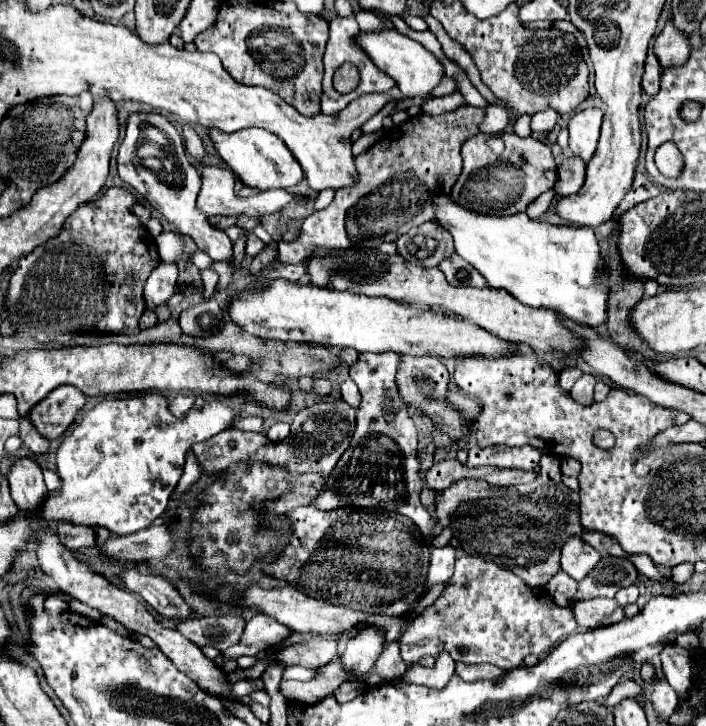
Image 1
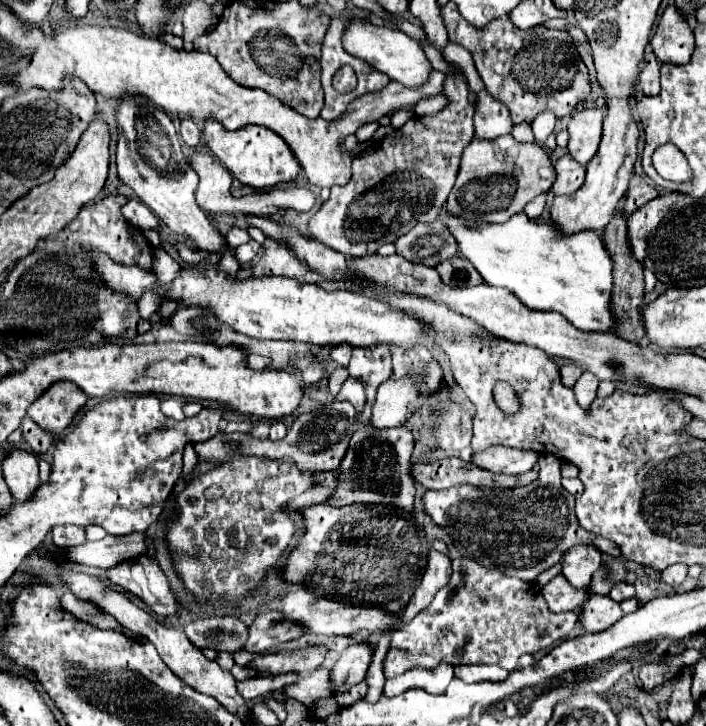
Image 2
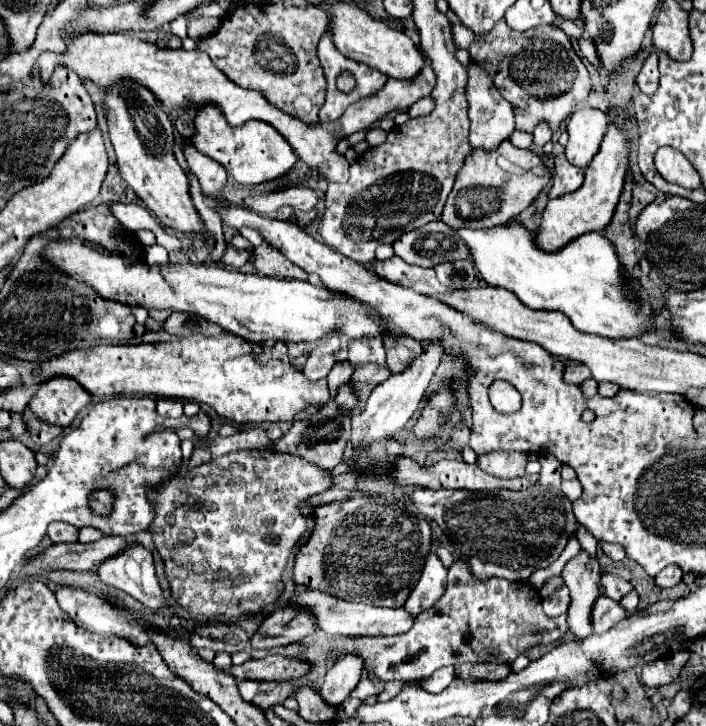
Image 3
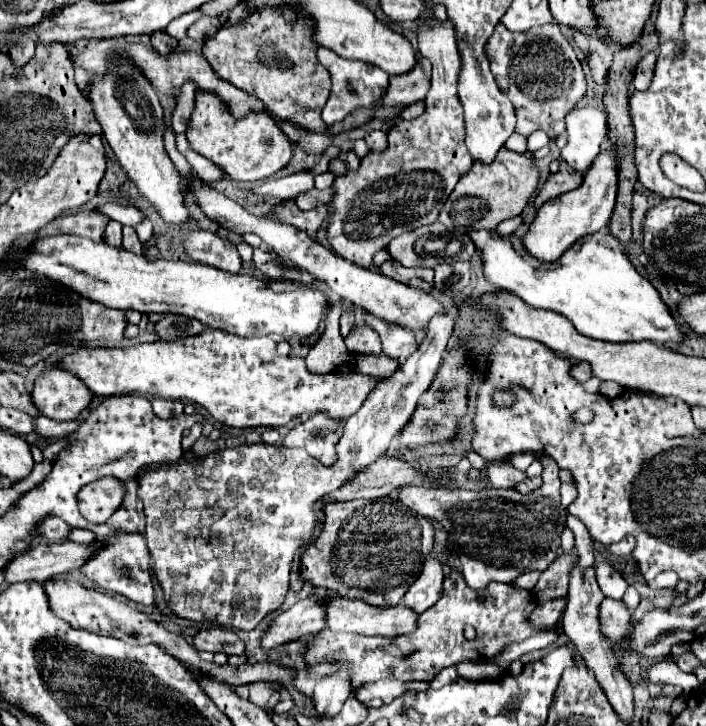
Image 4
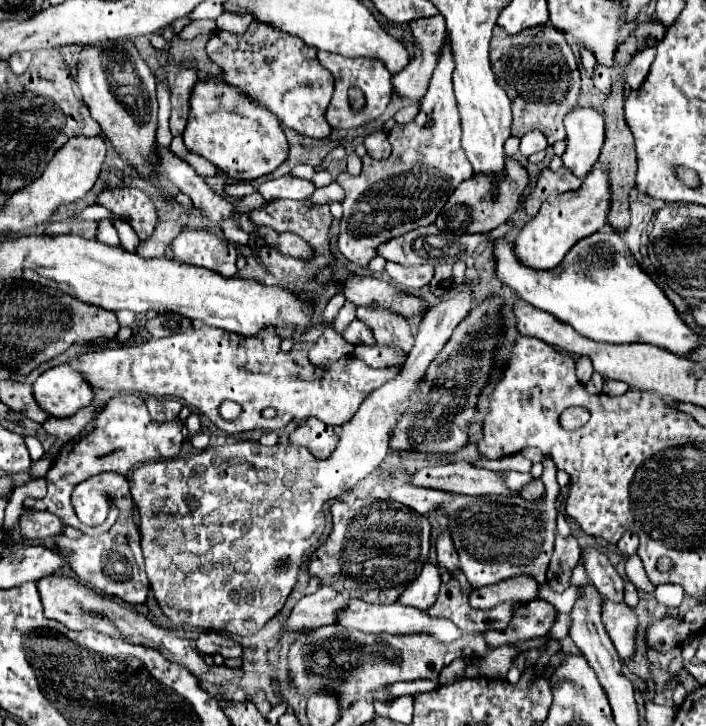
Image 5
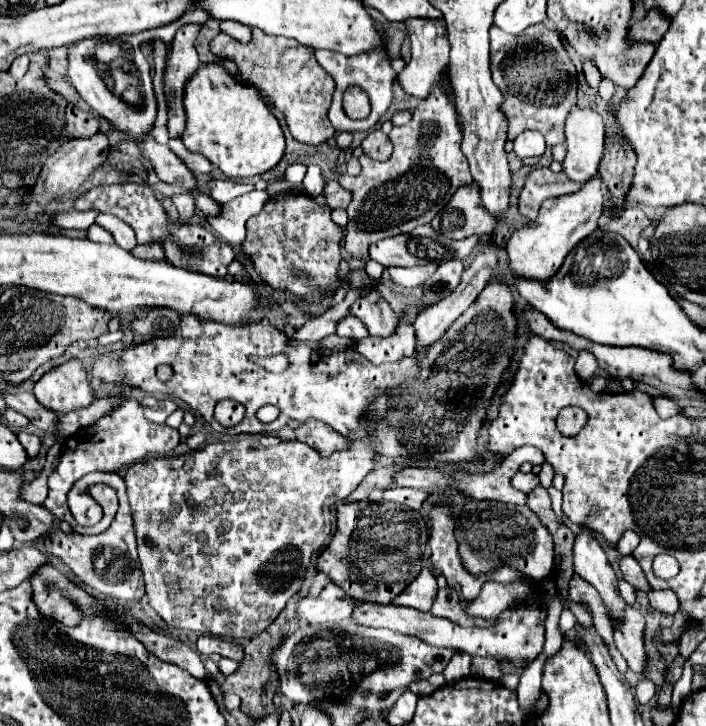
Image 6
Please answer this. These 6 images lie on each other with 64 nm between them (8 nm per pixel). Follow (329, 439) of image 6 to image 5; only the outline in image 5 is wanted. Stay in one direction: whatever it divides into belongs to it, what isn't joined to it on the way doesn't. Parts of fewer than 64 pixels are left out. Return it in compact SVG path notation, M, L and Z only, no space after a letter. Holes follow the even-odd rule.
M310 418L290 434L290 440L310 448L310 452L314 452L318 458L328 458L338 444L338 430L322 424L318 418Z

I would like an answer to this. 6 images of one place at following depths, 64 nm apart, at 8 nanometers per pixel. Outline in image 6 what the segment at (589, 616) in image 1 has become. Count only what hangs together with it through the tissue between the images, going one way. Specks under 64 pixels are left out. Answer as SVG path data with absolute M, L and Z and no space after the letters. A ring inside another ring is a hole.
M632 606L626 608L624 622L618 628L614 628L616 646L618 646L620 654L624 656L624 660L628 662L630 670L636 674L642 674L648 664L648 660L646 660L648 656L646 656L646 648L644 648L644 630L646 630L646 620Z

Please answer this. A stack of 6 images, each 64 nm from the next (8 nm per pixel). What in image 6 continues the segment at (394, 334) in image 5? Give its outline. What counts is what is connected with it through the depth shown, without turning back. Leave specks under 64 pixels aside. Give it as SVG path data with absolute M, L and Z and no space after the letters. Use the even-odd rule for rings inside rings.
M372 290L370 294L364 294L360 300L356 300L356 304L350 306L350 314L364 322L370 336L390 336L398 326L394 324L394 312L390 304L380 296L378 290Z

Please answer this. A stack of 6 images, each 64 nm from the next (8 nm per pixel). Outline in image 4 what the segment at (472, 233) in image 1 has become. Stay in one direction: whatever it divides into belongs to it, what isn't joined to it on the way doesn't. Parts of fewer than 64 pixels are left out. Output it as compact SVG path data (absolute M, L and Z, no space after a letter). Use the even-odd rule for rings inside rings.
M608 228L576 240L554 264L542 264L528 256L522 248L522 240L514 234L498 236L494 230L480 230L470 232L470 238L482 252L484 276L492 286L520 296L534 308L566 316L584 336L604 342L652 340L656 344L682 344L686 338L658 290L636 272L622 242L614 238Z

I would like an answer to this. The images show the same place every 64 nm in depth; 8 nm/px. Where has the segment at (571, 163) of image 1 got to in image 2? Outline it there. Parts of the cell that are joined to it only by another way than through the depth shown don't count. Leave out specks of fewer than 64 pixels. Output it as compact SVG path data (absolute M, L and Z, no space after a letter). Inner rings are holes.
M568 154L562 156L554 164L556 180L552 185L554 196L564 196L576 192L584 182L584 166L572 160Z

